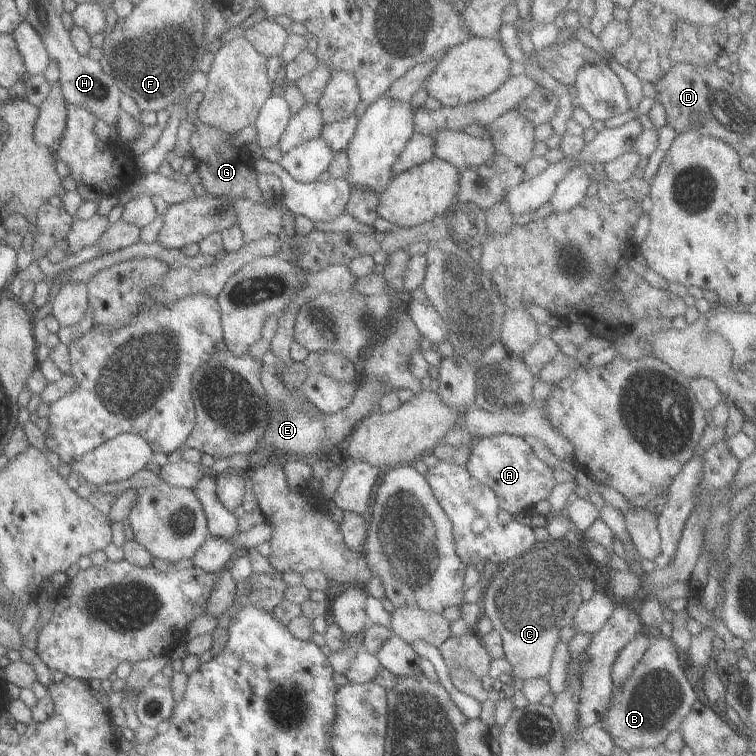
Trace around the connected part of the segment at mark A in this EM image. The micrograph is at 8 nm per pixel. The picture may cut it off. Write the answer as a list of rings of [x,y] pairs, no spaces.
[[[503,433],[477,438],[471,445],[464,466],[475,480],[493,491],[498,500],[498,510],[505,510],[511,516],[531,508],[539,500],[546,500],[556,485],[552,467],[543,464],[535,456],[531,446],[517,435]]]

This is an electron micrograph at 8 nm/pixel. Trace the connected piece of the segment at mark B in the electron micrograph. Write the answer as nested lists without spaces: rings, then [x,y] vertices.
[[[662,634],[652,637],[650,645],[643,652],[639,662],[633,666],[625,682],[617,690],[611,690],[609,706],[599,722],[601,728],[609,734],[615,748],[621,748],[627,753],[637,749],[658,749],[668,734],[678,730],[681,721],[696,701],[695,692],[683,674],[683,667],[684,664],[680,658],[677,658],[676,646],[671,642],[670,637]]]

